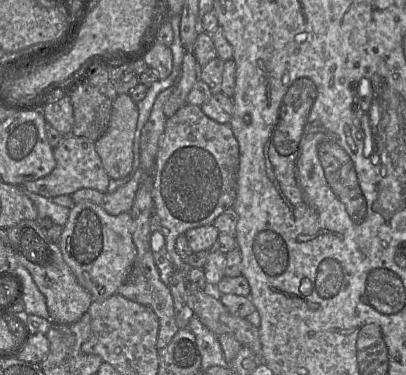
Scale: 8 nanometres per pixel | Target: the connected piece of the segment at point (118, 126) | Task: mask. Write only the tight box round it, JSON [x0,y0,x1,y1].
[94,94,139,179]

